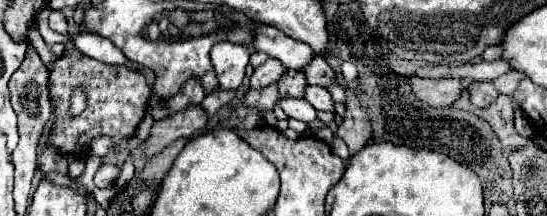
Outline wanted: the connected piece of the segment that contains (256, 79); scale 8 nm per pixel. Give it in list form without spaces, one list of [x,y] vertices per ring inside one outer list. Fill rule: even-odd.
[[[267,59],[263,65],[255,69],[251,75],[251,89],[263,89],[269,87],[271,83],[277,83],[285,75],[285,65],[277,59]]]

